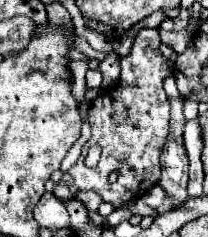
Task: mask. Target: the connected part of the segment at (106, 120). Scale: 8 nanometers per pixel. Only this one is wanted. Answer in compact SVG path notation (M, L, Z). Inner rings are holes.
M144 28L134 37L132 51L128 57L120 59L120 65L122 75L116 87L108 93L108 97L102 97L100 93L100 97L88 109L92 137L86 141L80 159L70 169L76 189L96 191L114 207L142 197L144 193L140 191L148 191L150 185L158 183L160 179L158 157L166 143L170 119L170 101L162 89L162 81L172 73L172 63L160 53L160 37L155 28ZM92 145L102 147L102 157L94 169L88 169L84 167L84 159ZM112 171L120 173L116 183L108 181Z

